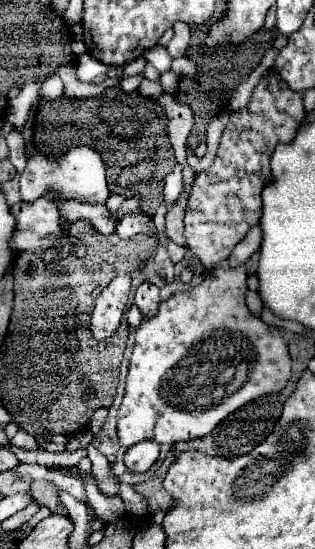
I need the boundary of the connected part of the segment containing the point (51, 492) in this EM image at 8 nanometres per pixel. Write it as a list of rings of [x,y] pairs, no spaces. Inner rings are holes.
[[[34,481],[30,485],[30,493],[42,507],[48,507],[52,513],[60,513],[64,509],[64,505],[58,501],[58,487],[50,481]]]

